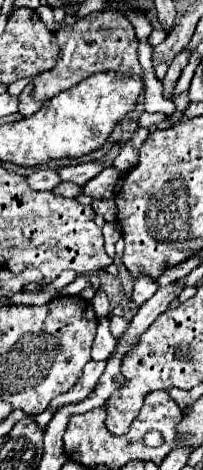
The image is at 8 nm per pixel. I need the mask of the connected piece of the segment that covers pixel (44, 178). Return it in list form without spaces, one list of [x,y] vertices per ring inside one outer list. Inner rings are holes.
[[[40,168],[32,174],[26,176],[26,182],[30,188],[34,190],[48,190],[48,188],[54,188],[56,184],[60,184],[60,178],[56,178],[56,172],[50,170],[50,168]]]

